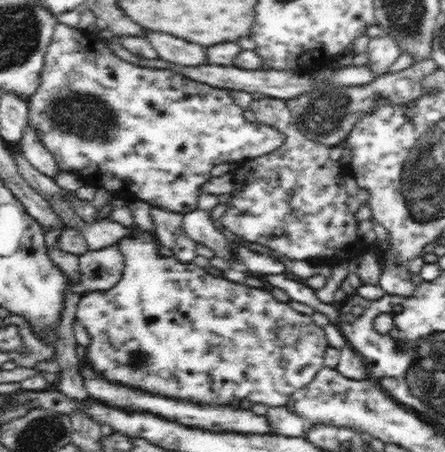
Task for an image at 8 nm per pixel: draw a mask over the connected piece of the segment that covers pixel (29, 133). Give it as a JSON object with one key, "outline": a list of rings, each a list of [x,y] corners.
{"outline":[[[26,127],[23,130],[20,148],[28,162],[42,174],[54,178],[61,171],[54,156],[41,144],[40,136],[33,128]]]}

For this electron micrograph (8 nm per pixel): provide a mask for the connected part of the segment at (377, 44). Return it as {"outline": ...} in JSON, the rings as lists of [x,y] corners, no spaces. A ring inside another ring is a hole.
{"outline":[[[385,35],[370,39],[367,53],[366,66],[373,71],[376,80],[389,73],[396,59],[401,55],[401,49],[395,38]]]}

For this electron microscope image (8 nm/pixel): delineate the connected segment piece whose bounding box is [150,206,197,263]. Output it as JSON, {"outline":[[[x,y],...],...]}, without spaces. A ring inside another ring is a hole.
{"outline":[[[150,206],[156,232],[160,236],[161,245],[172,250],[177,260],[184,260],[184,263],[191,263],[196,256],[196,242],[188,238],[182,231],[183,214],[170,212],[157,206]]]}

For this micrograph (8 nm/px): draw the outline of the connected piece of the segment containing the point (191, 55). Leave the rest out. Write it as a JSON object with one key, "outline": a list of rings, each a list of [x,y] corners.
{"outline":[[[156,32],[156,36],[146,36],[159,58],[179,66],[209,65],[206,48],[194,42],[186,42],[176,36]]]}

